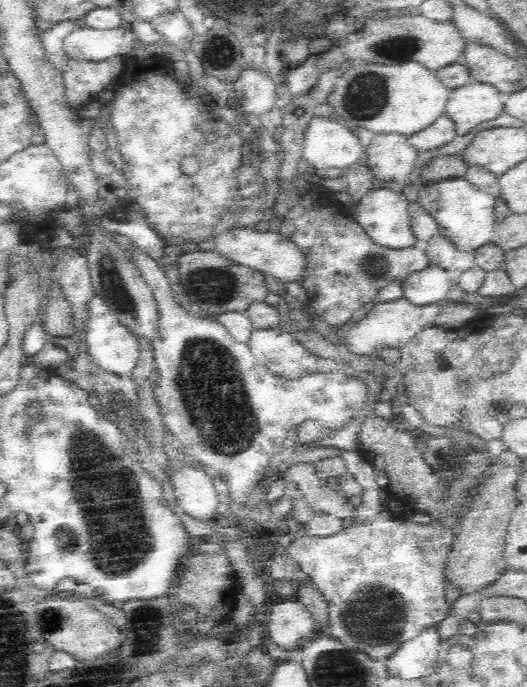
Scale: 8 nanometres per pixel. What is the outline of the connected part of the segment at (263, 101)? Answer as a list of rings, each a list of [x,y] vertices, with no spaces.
[[[246,68],[232,83],[237,99],[245,112],[259,118],[267,110],[275,106],[276,82],[268,76],[266,71]]]

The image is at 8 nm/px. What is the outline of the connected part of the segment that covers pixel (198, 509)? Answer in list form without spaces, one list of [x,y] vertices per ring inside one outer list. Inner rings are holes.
[[[200,466],[176,470],[170,482],[182,512],[198,520],[210,520],[217,514],[218,494],[214,480]]]

